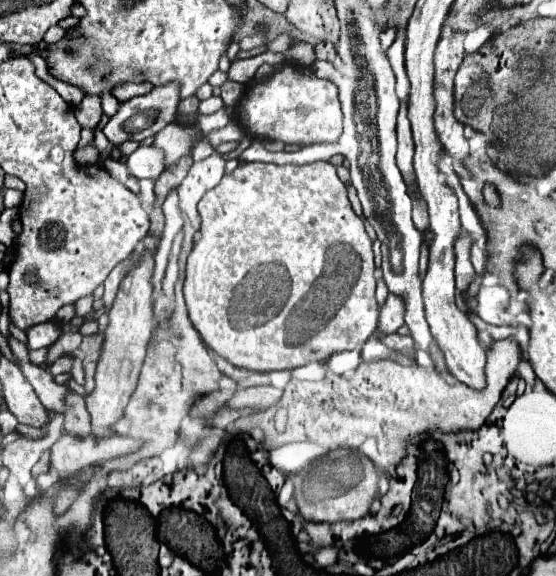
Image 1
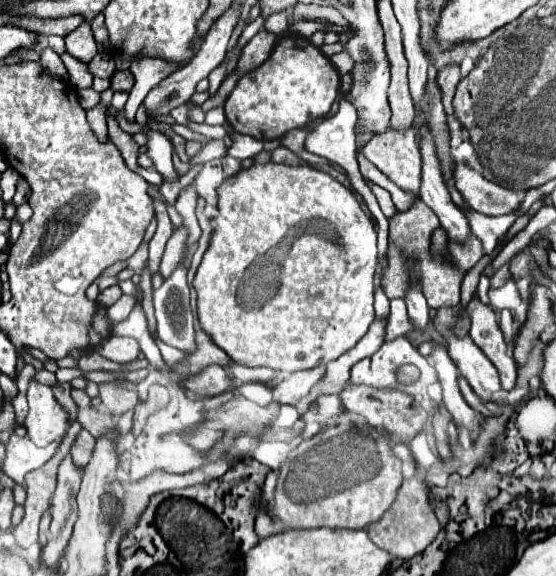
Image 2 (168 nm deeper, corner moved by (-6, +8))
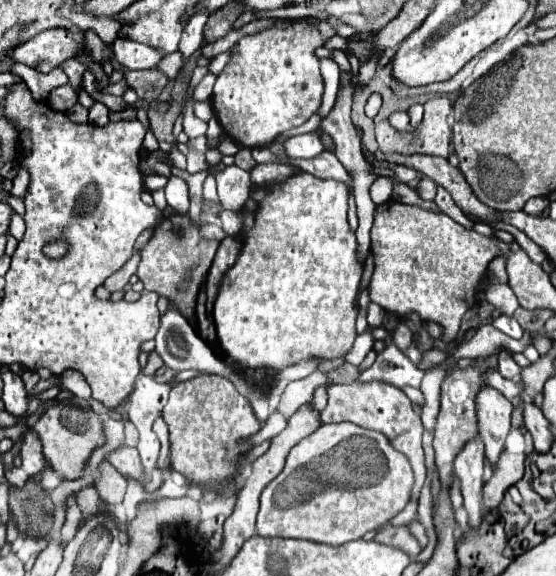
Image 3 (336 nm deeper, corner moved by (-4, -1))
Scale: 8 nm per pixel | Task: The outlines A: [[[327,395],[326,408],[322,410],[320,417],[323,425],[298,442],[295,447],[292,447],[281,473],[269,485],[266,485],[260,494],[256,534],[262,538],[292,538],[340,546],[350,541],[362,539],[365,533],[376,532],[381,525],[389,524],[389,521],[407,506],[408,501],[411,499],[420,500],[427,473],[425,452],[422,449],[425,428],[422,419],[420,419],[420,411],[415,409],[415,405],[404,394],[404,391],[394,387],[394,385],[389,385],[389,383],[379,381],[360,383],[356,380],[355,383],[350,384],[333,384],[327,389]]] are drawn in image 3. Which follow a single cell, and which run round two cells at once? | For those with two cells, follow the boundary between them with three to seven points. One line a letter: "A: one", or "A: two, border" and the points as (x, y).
A: two, border (323, 424), (348, 421), (381, 432), (404, 455), (412, 469), (411, 498)

